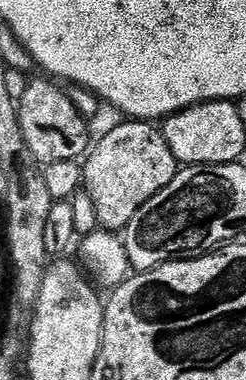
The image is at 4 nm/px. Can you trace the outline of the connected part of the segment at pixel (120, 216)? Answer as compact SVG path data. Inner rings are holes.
M125 120L120 123L110 136L95 143L83 163L86 193L94 200L94 212L98 212L98 223L106 231L122 232L134 220L138 208L150 200L150 196L158 196L170 180L174 180L178 163L171 151L171 144L164 137L163 129L148 120Z

